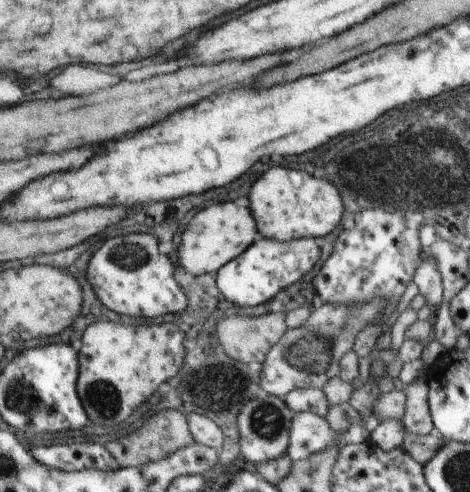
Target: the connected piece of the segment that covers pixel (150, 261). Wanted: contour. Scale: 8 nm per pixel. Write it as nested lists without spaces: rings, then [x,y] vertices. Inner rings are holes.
[[[129,233],[126,235],[115,236],[111,240],[107,239],[105,246],[99,248],[93,254],[93,260],[87,268],[89,272],[89,282],[93,284],[97,296],[101,298],[101,302],[105,306],[109,306],[115,312],[123,312],[127,316],[135,316],[135,318],[161,318],[165,314],[177,314],[177,312],[185,312],[187,306],[191,306],[191,300],[187,300],[187,295],[183,292],[183,287],[179,286],[179,282],[175,280],[175,264],[169,260],[169,256],[165,256],[159,250],[159,240],[151,234]]]

